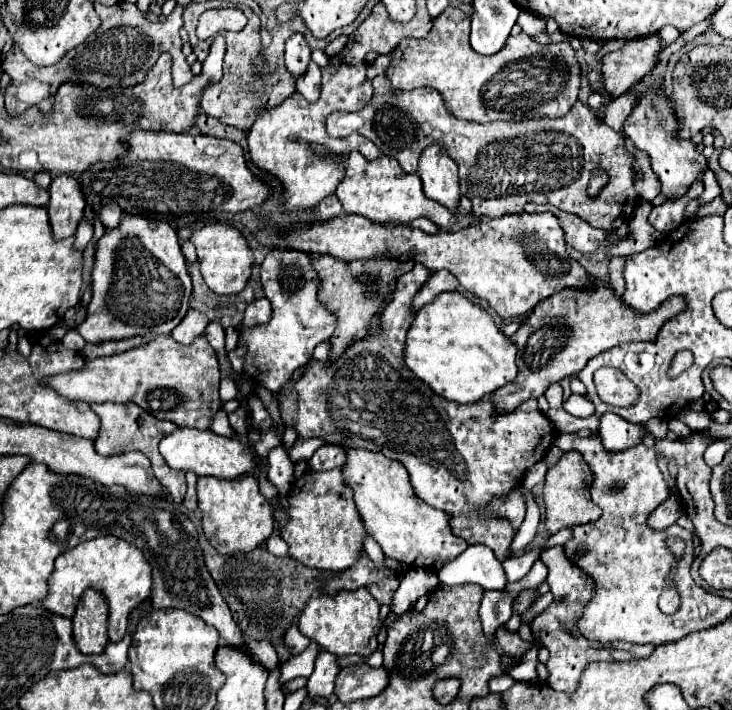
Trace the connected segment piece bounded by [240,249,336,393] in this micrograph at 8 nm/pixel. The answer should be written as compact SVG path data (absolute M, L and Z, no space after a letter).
M272 249L260 265L260 281L266 299L272 303L272 319L264 325L246 327L240 331L240 343L246 345L244 375L260 383L272 393L278 393L292 373L306 365L318 343L328 341L336 327L336 319L324 311L316 299L320 281L312 271L312 257L296 249Z

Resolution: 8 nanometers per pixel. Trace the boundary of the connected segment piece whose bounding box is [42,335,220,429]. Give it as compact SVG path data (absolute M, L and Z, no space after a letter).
M158 335L154 341L134 347L124 353L116 353L110 357L98 357L92 361L86 361L86 365L78 371L68 371L60 375L52 375L42 379L42 385L52 387L58 395L68 399L70 403L136 403L144 411L152 413L156 419L168 419L176 423L178 427L196 427L196 429L208 429L212 423L214 413L220 409L218 399L218 387L220 387L220 367L218 359L214 355L214 349L206 341L206 337L198 337L192 345L180 345L170 335Z

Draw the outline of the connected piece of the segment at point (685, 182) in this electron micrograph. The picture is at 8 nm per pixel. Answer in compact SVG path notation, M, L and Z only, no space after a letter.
M660 91L646 93L640 99L640 103L634 107L634 111L628 115L624 123L624 133L640 151L648 153L650 167L656 173L662 187L662 195L666 195L670 201L684 197L692 183L704 177L706 169L704 155L696 153L692 141L680 139L676 135L676 117L672 115L672 103Z

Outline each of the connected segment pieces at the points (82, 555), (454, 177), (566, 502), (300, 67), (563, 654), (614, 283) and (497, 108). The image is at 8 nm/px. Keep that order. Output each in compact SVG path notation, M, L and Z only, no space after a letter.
M112 535L96 537L92 541L80 543L56 559L54 575L50 575L48 579L48 593L42 599L42 607L54 615L72 617L74 607L78 605L78 599L86 589L102 591L102 595L106 597L108 615L110 615L108 641L116 643L126 635L130 609L140 607L150 597L150 589L152 589L150 563L144 559L138 547L132 547L124 539L116 539Z
M426 147L420 155L418 175L428 199L438 201L450 211L456 211L460 201L458 167L442 147Z
M568 451L564 453L554 467L548 469L546 473L546 483L544 483L544 503L546 503L546 531L554 535L556 531L564 527L574 527L574 525L584 525L588 521L596 521L602 511L588 499L588 483L592 481L590 467L584 463L582 455L578 451Z
M296 33L286 41L284 59L286 59L286 69L294 79L304 75L304 71L308 69L308 63L310 63L310 47L308 47L304 35Z
M562 547L546 549L542 553L542 561L548 567L548 579L546 581L550 585L554 601L550 603L550 607L544 613L540 613L532 621L530 627L532 627L532 635L536 639L540 639L540 643L550 651L550 659L546 661L546 669L548 669L546 683L548 683L548 687L552 687L554 691L572 693L572 691L576 691L582 669L588 663L592 663L592 661L614 661L614 647L612 647L612 653L610 653L606 645L588 641L588 639L584 639L584 635L578 633L576 617L584 609L584 603L592 597L592 581L564 557Z
M614 257L610 260L607 284L609 284L615 291L616 295L621 296L625 291L625 281L623 278L623 270L625 257Z
M448 7L440 17L436 17L430 33L424 39L402 39L392 53L386 75L394 91L412 91L418 87L436 89L456 119L476 123L490 123L498 119L522 121L538 117L562 117L578 101L580 89L580 65L568 41L538 45L532 37L520 33L516 37L508 37L506 45L496 55L484 57L470 47L470 17L456 7Z

